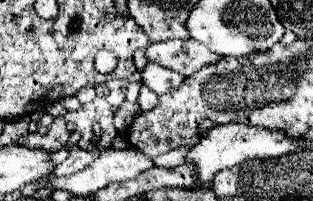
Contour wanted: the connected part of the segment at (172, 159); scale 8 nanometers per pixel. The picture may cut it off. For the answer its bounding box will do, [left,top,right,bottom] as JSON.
[153,149,189,169]

